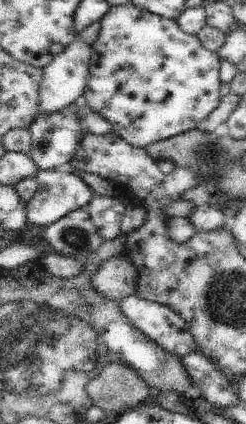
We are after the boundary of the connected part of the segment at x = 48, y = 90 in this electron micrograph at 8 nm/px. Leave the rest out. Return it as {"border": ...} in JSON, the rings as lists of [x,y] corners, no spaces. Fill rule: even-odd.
{"border":[[[76,38],[43,68],[39,113],[60,110],[82,96],[93,46]]]}

